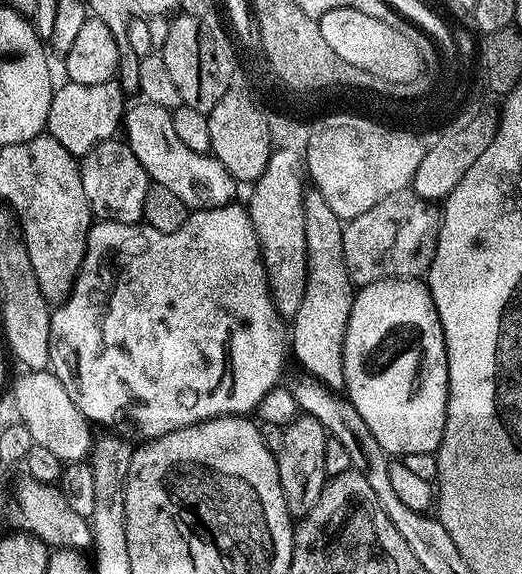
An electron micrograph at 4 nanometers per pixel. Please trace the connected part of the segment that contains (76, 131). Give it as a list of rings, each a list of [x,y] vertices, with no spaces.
[[[112,79],[105,83],[73,83],[67,81],[63,86],[56,88],[49,103],[49,119],[46,132],[65,151],[69,151],[76,159],[81,159],[97,143],[112,140],[115,133],[120,132],[125,121],[125,94],[118,80]]]

